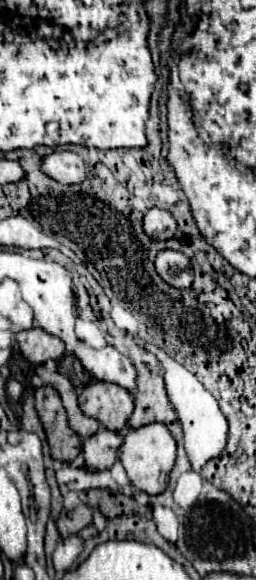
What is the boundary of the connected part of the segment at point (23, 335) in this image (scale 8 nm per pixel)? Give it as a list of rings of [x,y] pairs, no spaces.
[[[39,327],[17,333],[17,343],[19,343],[21,353],[31,361],[31,365],[45,363],[47,359],[57,361],[65,353],[63,341],[59,341],[59,337],[47,333]]]

